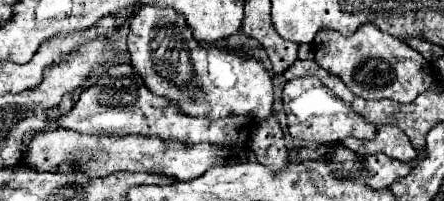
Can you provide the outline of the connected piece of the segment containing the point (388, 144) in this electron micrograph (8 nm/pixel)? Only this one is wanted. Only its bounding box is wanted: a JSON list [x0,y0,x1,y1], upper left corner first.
[343,124,417,162]

